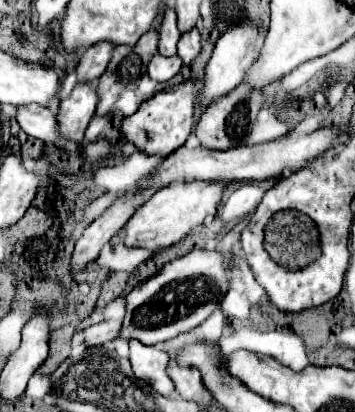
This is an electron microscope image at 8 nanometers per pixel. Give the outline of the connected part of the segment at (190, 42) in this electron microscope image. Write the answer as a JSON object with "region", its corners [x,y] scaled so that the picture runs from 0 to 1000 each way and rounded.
{"region":[[[541,68],[507,87],[501,102],[501,136],[513,141],[518,155],[535,155],[563,126],[563,78],[558,68]]]}

